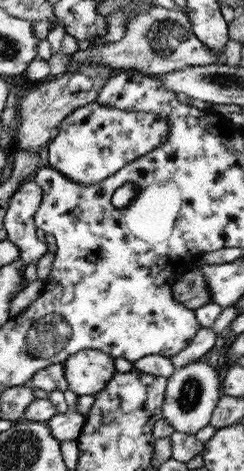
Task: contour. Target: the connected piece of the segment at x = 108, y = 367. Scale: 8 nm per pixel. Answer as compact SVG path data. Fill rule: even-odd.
M94 349L80 350L66 358L62 365L69 390L78 396L101 392L117 372L109 354Z

